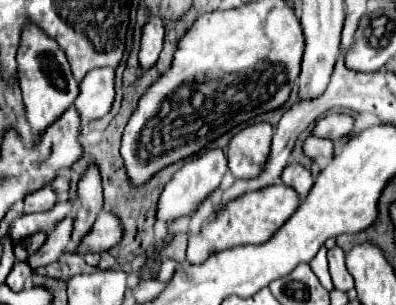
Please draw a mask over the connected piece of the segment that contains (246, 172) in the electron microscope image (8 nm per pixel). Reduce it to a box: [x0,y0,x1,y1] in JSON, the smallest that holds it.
[227,122,273,180]

